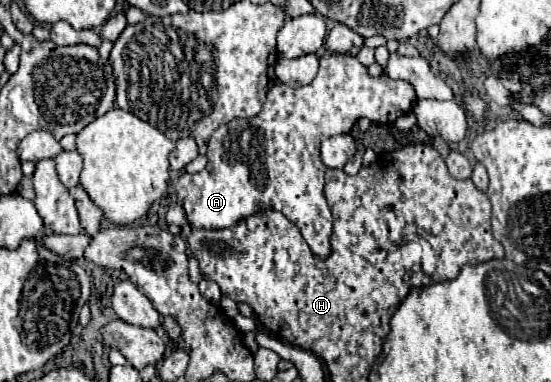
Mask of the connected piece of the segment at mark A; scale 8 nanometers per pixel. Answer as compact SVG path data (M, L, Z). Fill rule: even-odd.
M326 52L320 58L318 76L302 88L290 88L286 84L274 84L268 90L264 108L254 118L232 120L222 124L208 142L208 164L202 172L190 176L182 174L174 186L178 200L186 212L186 220L196 228L230 228L242 218L256 212L278 210L288 216L302 232L304 240L316 254L316 258L326 258L330 254L330 234L332 234L332 214L324 198L324 172L326 166L320 158L320 142L334 136L346 134L360 118L368 118L372 124L392 126L398 118L412 112L416 102L416 90L406 80L392 80L386 74L372 76L368 68L362 66L350 54Z

